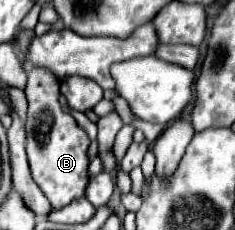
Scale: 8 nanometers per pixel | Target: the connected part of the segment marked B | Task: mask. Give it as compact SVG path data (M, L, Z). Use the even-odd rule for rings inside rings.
M31 68L27 88L25 88L27 100L29 100L29 112L27 112L27 158L31 166L33 180L43 190L43 194L49 198L53 208L63 208L71 200L81 198L87 186L87 148L89 138L85 130L79 128L73 116L63 114L59 104L59 80L47 72L47 68Z

